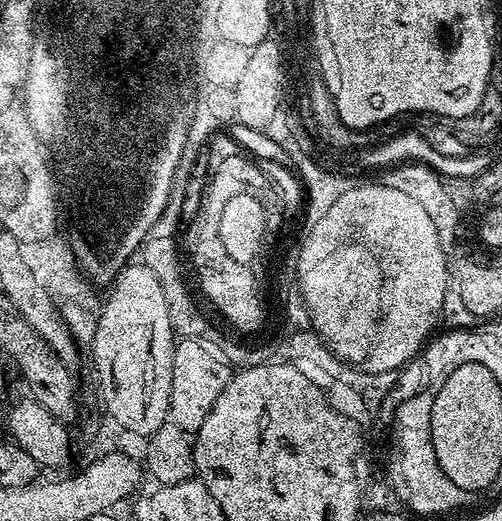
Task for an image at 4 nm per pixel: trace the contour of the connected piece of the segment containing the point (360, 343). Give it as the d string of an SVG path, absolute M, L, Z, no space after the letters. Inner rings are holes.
M366 181L362 188L353 188L353 193L345 195L329 215L321 223L317 224L316 230L305 243L304 254L301 255L301 280L302 287L305 288L305 299L308 300L309 311L312 311L313 321L317 323L318 338L322 340L324 346L349 367L361 373L387 373L391 369L400 369L405 364L416 360L419 352L429 342L434 334L433 326L437 323L437 318L441 315L441 310L445 307L445 293L447 283L451 281L451 267L444 255L444 246L438 246L437 235L434 234L433 223L425 216L425 211L414 203L413 199L406 198L406 195L398 194L397 191L385 190L377 181Z

